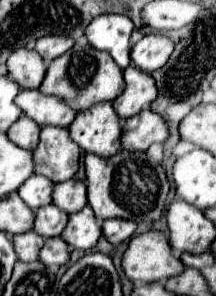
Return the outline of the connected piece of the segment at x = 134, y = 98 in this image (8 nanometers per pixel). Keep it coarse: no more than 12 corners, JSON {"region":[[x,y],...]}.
{"region":[[136,65],[112,103],[120,119],[140,113],[158,95],[154,77]]}

